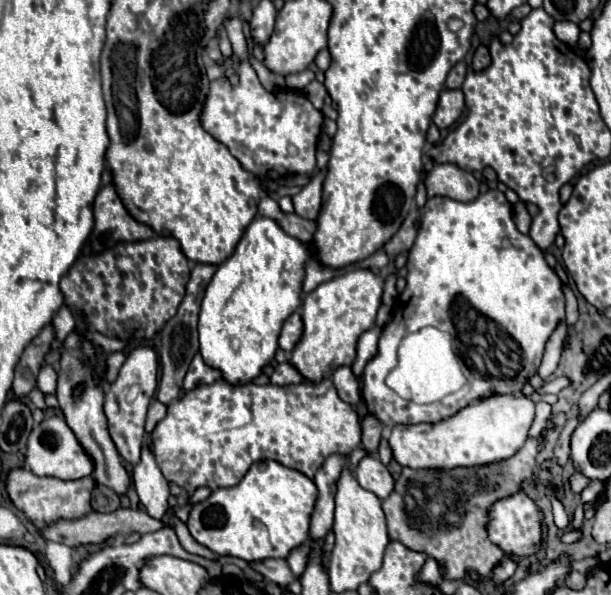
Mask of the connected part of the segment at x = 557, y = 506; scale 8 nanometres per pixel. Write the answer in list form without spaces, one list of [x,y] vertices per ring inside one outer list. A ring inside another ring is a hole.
[[[550,492],[548,494],[550,496],[550,500],[552,500],[552,510],[554,510],[554,522],[559,529],[564,529],[568,525],[570,525],[568,514],[566,514],[566,510],[564,510],[564,506],[562,506],[562,502],[558,500],[558,496],[554,494],[554,492]]]

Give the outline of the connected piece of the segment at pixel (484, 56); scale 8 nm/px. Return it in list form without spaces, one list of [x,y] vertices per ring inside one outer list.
[[[480,46],[480,48],[476,50],[476,54],[474,54],[472,68],[474,68],[476,72],[480,72],[480,70],[484,70],[484,68],[488,68],[488,66],[490,66],[490,54],[488,54],[488,48],[486,48],[486,46]]]

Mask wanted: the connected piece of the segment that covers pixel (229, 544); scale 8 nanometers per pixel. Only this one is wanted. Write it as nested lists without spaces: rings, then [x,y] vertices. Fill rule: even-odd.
[[[264,460],[252,464],[236,486],[218,488],[204,502],[194,504],[186,524],[198,544],[220,556],[234,556],[246,562],[288,558],[294,548],[308,540],[314,502],[316,486],[310,478],[274,460]]]

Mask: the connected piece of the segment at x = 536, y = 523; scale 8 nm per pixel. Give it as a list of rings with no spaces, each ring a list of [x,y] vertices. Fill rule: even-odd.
[[[516,490],[512,496],[500,498],[488,508],[486,532],[488,532],[490,542],[494,546],[498,546],[504,552],[504,556],[520,556],[522,558],[522,556],[538,554],[542,548],[542,538],[544,538],[542,526],[544,526],[542,508],[524,490]]]

